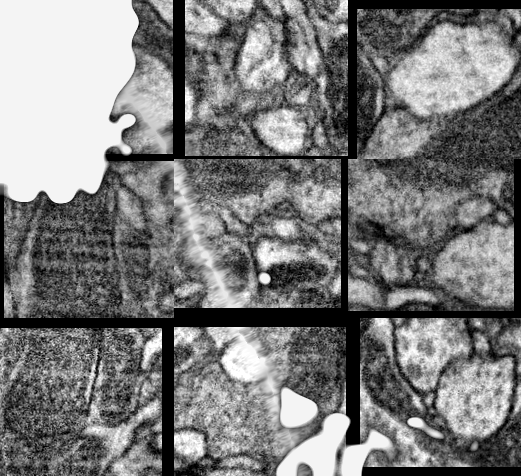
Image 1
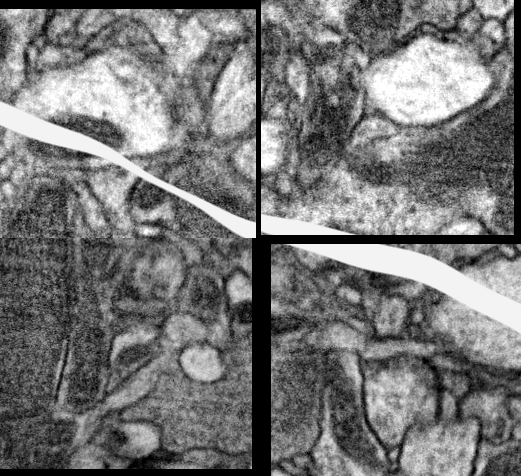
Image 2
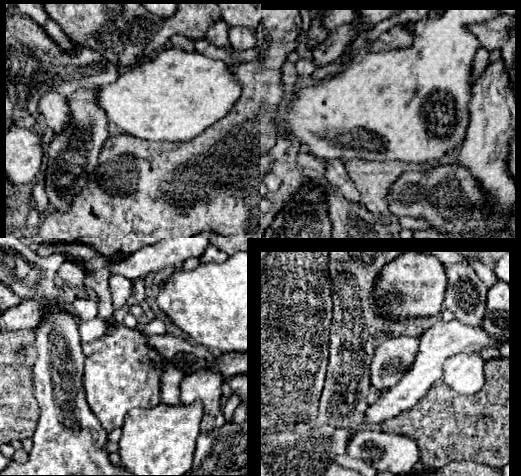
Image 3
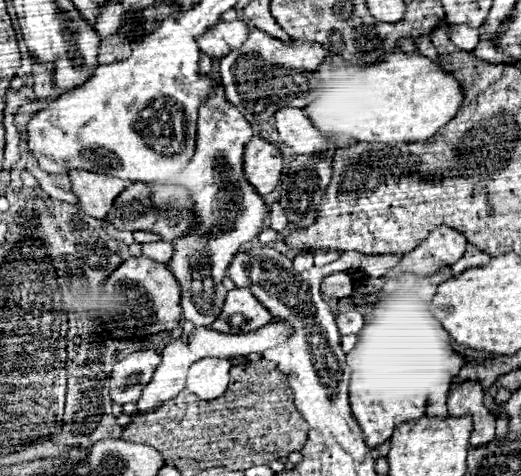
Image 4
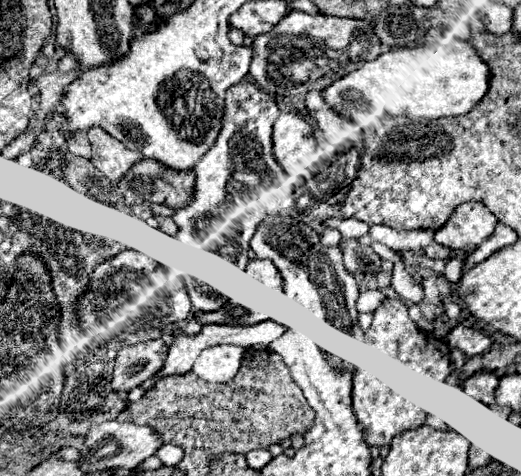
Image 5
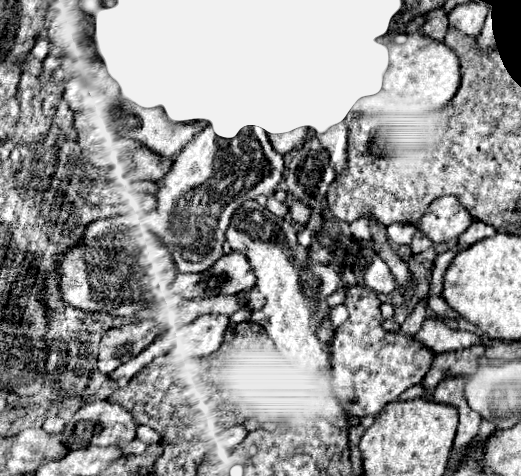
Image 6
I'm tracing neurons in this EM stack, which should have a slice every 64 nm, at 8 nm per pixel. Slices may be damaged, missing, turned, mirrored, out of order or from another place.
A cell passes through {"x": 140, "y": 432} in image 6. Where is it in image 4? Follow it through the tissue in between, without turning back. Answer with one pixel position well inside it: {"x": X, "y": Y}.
{"x": 168, "y": 475}

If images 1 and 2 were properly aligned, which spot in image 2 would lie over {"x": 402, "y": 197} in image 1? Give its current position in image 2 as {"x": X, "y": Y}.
{"x": 393, "y": 217}

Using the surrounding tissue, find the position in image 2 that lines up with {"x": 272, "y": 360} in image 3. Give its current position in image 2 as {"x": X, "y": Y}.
{"x": 9, "y": 352}

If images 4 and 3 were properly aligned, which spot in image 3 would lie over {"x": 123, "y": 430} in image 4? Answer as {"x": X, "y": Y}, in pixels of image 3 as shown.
{"x": 376, "y": 420}

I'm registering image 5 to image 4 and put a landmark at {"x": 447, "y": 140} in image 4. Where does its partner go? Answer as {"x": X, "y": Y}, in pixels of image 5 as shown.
{"x": 481, "y": 119}

